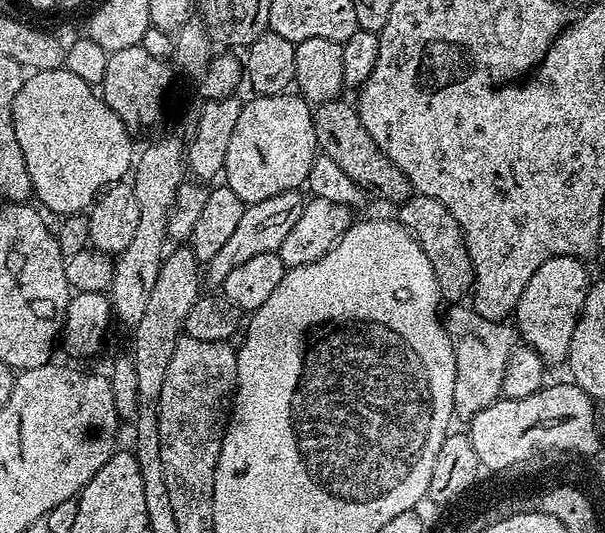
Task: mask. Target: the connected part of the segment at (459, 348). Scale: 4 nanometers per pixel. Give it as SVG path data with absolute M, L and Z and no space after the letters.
M455 302L445 312L445 327L455 355L455 382L453 402L455 416L470 418L476 416L485 406L503 396L503 379L507 373L507 363L520 343L521 337L510 323L481 318L474 307Z

